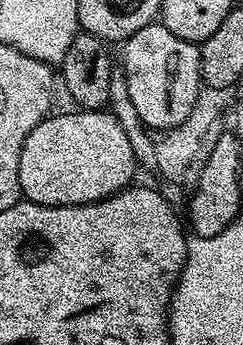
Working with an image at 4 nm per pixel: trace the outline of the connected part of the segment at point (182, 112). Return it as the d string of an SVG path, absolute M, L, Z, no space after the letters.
M152 22L146 24L141 30L137 30L137 34L133 34L122 45L123 48L123 84L127 87L127 100L131 103L133 111L139 115L139 120L143 124L148 124L151 130L170 130L179 128L189 118L189 114L193 110L193 106L197 102L201 91L201 77L199 75L199 45L185 42L185 38L177 38L177 34L173 34L161 22Z

